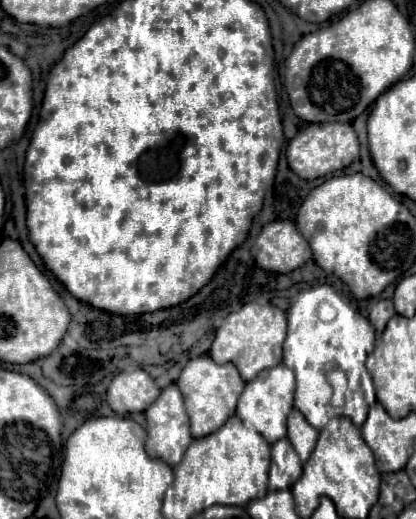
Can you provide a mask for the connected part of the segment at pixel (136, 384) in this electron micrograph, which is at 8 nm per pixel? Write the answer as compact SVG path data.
M144 369L118 373L106 391L106 401L118 415L146 411L156 401L160 389Z

